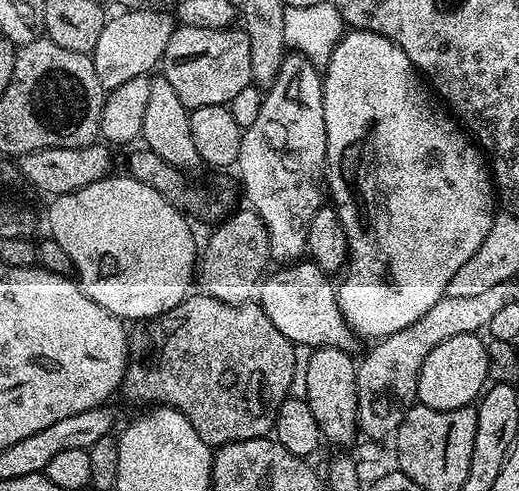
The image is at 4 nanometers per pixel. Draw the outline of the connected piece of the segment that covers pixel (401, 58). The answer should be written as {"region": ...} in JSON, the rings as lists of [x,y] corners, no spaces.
{"region":[[[348,30],[333,49],[331,60],[325,65],[322,81],[323,116],[327,138],[325,183],[329,188],[330,202],[343,226],[349,252],[349,258],[345,264],[347,280],[341,285],[338,284],[337,287],[339,308],[344,321],[351,326],[356,336],[368,335],[371,341],[379,341],[384,336],[397,333],[399,329],[407,325],[413,325],[419,317],[424,316],[440,298],[447,294],[447,286],[449,281],[453,281],[457,269],[461,269],[461,265],[465,265],[465,261],[469,261],[469,257],[473,257],[473,253],[481,249],[481,241],[489,237],[489,229],[497,214],[497,192],[484,152],[476,146],[472,136],[438,102],[435,104],[431,100],[432,92],[424,76],[411,64],[407,54],[396,43],[391,43],[385,37],[372,31]]]}

